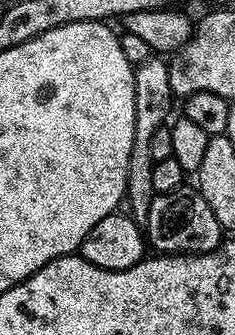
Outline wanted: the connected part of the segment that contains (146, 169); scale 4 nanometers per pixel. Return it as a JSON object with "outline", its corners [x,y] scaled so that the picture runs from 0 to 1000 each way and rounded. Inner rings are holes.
{"outline":[[[634,164],[621,182],[583,182],[566,209],[574,236],[574,415],[557,439],[557,475],[540,487],[540,558],[528,597],[549,600],[545,633],[570,660],[609,666],[626,654],[626,630],[643,630],[655,594],[643,558],[643,510],[655,481],[643,475],[643,415],[660,391],[723,358],[719,334],[736,325],[745,293],[728,272],[728,224],[719,188],[698,167]]]}

